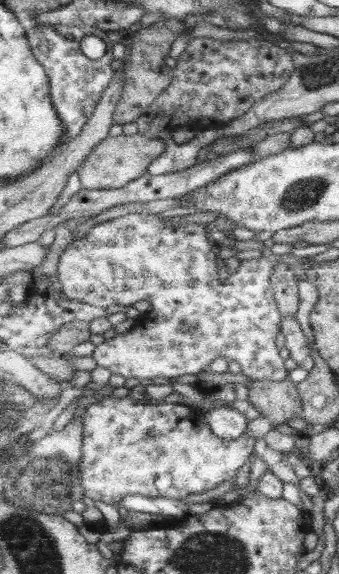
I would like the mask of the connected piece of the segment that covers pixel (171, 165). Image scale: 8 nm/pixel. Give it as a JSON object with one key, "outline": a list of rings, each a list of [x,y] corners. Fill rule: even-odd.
{"outline":[[[221,128],[200,129],[188,143],[178,144],[172,139],[170,132],[164,132],[162,142],[167,151],[148,166],[147,172],[153,176],[162,176],[196,166],[196,158],[200,154],[200,150],[221,137]]]}

